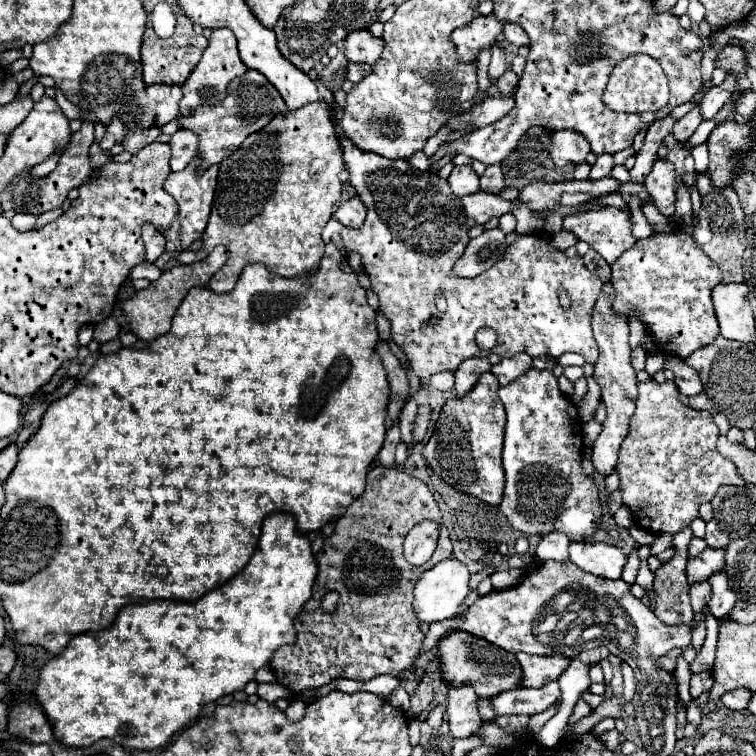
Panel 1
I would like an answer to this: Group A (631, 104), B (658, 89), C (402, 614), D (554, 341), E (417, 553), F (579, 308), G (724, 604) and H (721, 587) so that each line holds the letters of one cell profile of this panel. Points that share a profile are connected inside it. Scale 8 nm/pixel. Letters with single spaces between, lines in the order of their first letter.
A B
C
D F
E
G H

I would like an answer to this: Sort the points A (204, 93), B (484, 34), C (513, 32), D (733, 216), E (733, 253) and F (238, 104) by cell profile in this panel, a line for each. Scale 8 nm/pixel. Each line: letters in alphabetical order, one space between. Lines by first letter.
A
B
C
D E
F

